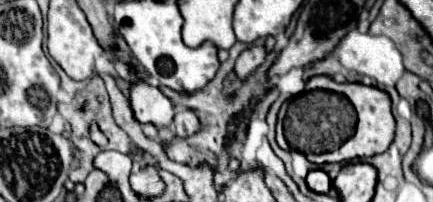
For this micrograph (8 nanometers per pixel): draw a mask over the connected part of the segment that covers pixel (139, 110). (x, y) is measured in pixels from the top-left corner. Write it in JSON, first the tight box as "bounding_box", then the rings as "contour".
{"bounding_box":[130,83,176,127],"contour":[[[136,83],[130,93],[130,105],[134,117],[140,123],[152,123],[156,127],[168,127],[174,121],[176,109],[172,107],[170,99],[160,93],[158,87],[150,83]]]}

